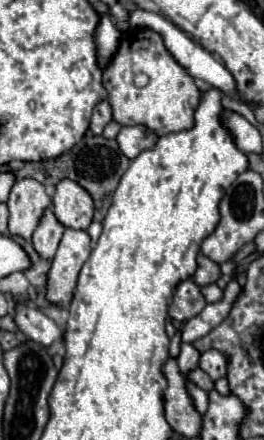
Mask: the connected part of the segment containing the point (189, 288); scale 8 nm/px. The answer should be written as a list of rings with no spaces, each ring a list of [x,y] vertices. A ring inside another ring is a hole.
[[[187,278],[177,286],[173,304],[169,306],[169,316],[173,320],[187,322],[189,318],[197,316],[205,306],[207,306],[207,302],[201,294],[201,288],[191,278]]]

